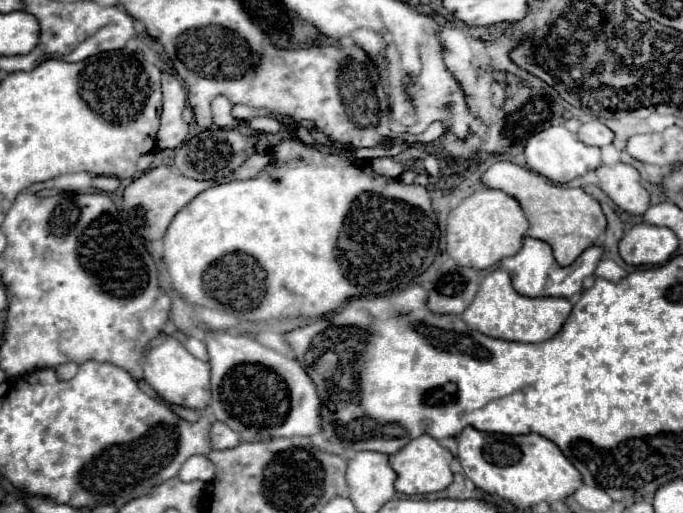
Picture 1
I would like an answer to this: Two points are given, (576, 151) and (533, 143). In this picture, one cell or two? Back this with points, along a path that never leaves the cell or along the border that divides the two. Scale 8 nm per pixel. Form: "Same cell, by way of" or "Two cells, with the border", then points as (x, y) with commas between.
Same cell, by way of (555, 143)

